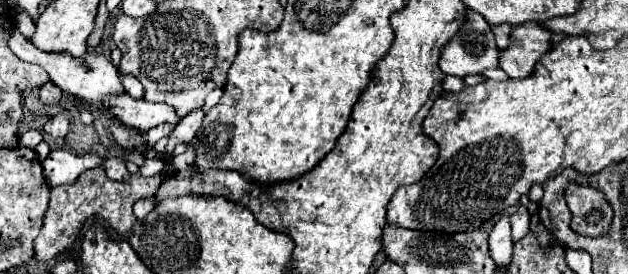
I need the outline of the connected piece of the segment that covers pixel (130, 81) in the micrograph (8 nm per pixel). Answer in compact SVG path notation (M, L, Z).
M121 75L121 81L127 89L127 93L133 97L133 99L141 99L143 97L143 85L135 79L135 77L127 77L127 75Z

